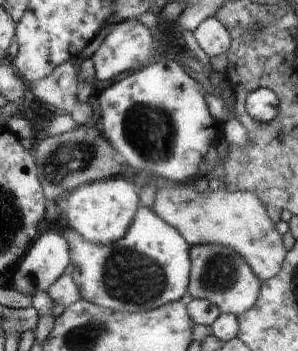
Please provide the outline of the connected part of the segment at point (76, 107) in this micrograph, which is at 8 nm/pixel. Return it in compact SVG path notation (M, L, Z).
M72 63L59 64L51 70L49 76L28 85L31 92L41 103L65 110L73 119L76 126L87 124L93 116L89 104L77 103L78 86L77 68Z

